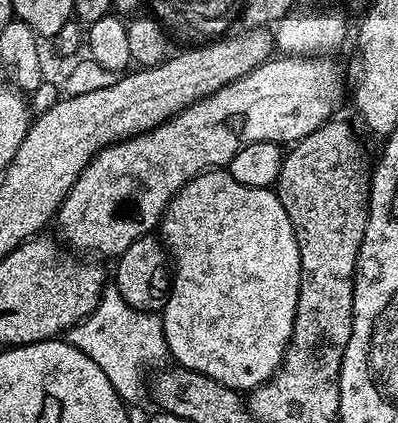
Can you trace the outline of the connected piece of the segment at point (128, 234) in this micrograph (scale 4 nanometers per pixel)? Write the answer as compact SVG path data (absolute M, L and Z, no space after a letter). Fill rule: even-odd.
M333 57L270 58L268 63L262 63L251 73L231 81L231 85L211 93L198 103L192 103L168 123L161 123L155 129L103 148L85 166L56 213L55 223L61 226L60 238L65 238L77 251L90 251L93 257L119 256L127 245L131 245L131 241L158 230L173 196L196 175L224 168L233 160L235 153L247 145L255 145L259 141L292 145L315 133L315 129L330 122L340 112L337 110L341 102L347 99L345 71L335 60Z

